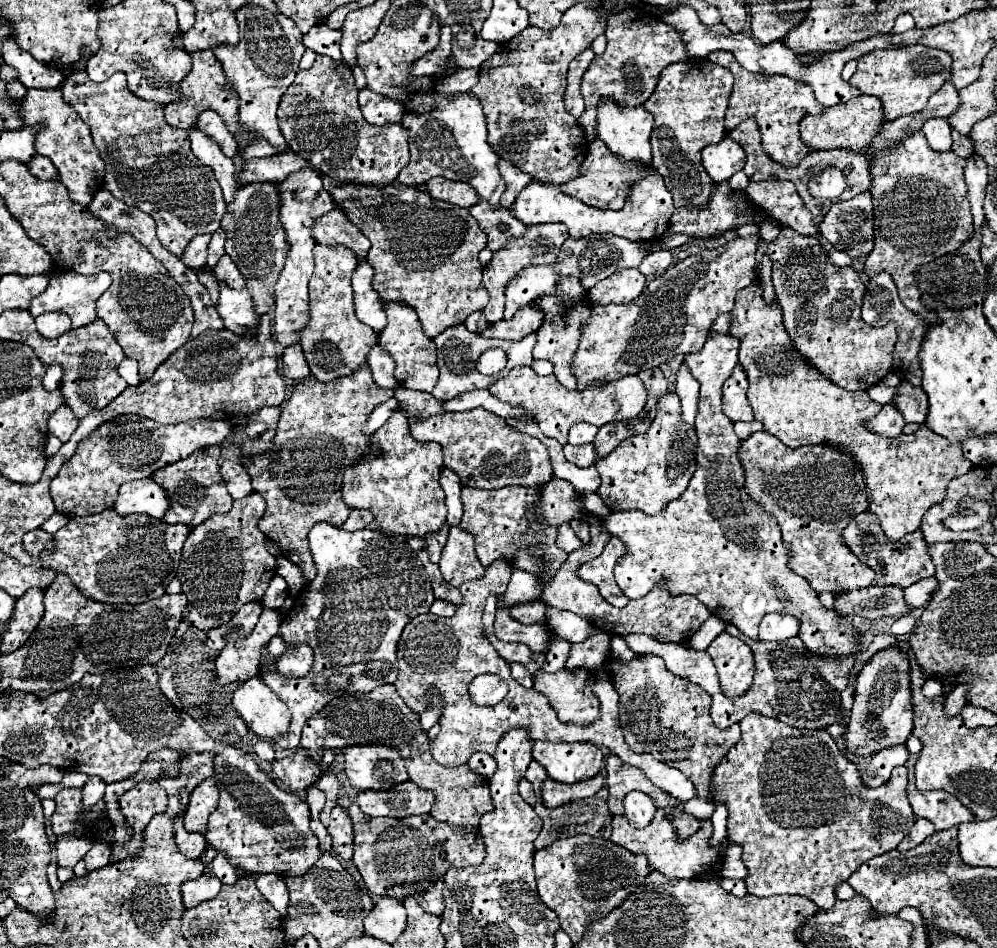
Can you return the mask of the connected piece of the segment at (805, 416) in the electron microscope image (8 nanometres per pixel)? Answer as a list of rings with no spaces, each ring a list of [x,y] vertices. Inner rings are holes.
[[[756,279],[746,289],[740,289],[736,295],[736,303],[732,309],[732,327],[730,333],[740,339],[740,355],[738,363],[744,367],[748,375],[748,401],[754,411],[754,419],[764,423],[764,431],[778,437],[788,447],[804,447],[804,445],[832,445],[838,451],[846,453],[850,459],[854,459],[866,481],[866,495],[868,495],[868,513],[874,513],[880,519],[880,525],[886,536],[897,541],[904,535],[920,528],[924,513],[946,495],[946,485],[952,477],[962,475],[972,469],[972,463],[962,455],[960,443],[950,443],[948,439],[942,439],[940,435],[932,433],[926,425],[918,429],[918,433],[906,435],[901,433],[897,437],[884,437],[878,433],[872,433],[866,427],[866,421],[872,419],[882,405],[872,401],[868,393],[856,393],[836,387],[834,383],[828,383],[824,375],[818,371],[812,371],[796,351],[792,351],[792,343],[788,343],[786,331],[782,327],[782,315],[778,303],[766,305],[762,301],[762,287]]]

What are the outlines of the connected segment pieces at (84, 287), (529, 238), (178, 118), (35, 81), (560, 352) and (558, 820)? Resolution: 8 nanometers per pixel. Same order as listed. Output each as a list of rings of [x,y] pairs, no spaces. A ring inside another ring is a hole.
[[[54,275],[46,291],[30,301],[28,311],[34,317],[48,311],[64,311],[72,319],[72,329],[78,329],[96,319],[96,301],[106,291],[108,285],[110,285],[110,275]]]
[[[544,223],[544,225],[530,225],[528,235],[524,239],[512,239],[508,247],[502,247],[500,251],[494,253],[492,261],[482,269],[482,285],[490,293],[490,303],[484,307],[484,315],[488,323],[496,323],[502,319],[504,311],[504,301],[506,301],[506,287],[512,277],[516,277],[522,269],[530,265],[554,265],[560,245],[568,237],[568,229],[564,223]]]
[[[196,51],[190,57],[192,57],[192,69],[178,83],[180,99],[164,105],[164,115],[166,115],[168,125],[180,127],[180,129],[190,129],[196,125],[196,117],[202,113],[202,109],[214,109],[218,115],[222,115],[230,133],[234,133],[234,137],[240,137],[240,135],[236,135],[236,107],[238,107],[236,93],[232,93],[232,89],[228,87],[220,61],[216,59],[216,55],[212,51]]]
[[[14,37],[2,41],[2,59],[18,71],[18,77],[26,87],[58,87],[66,79],[66,75],[56,71],[56,67],[42,65],[30,53],[22,51]]]
[[[560,277],[554,295],[540,295],[532,301],[532,307],[544,315],[542,325],[536,331],[536,345],[534,345],[534,359],[548,359],[554,363],[554,375],[558,381],[568,387],[576,389],[576,377],[572,373],[572,359],[578,349],[578,341],[582,335],[584,321],[592,315],[592,303],[588,299],[588,291],[584,289],[582,281],[576,277]]]
[[[602,787],[594,797],[580,799],[580,801],[574,801],[574,803],[566,803],[566,805],[560,805],[560,807],[556,807],[556,809],[548,809],[542,801],[538,801],[536,807],[534,807],[534,811],[536,811],[538,817],[544,821],[544,827],[542,827],[540,835],[538,835],[538,839],[534,841],[536,849],[548,847],[548,845],[554,843],[556,839],[572,837],[572,835],[578,835],[578,833],[588,833],[588,835],[592,835],[592,837],[610,839],[610,835],[612,835],[612,827],[610,827],[612,813],[610,813],[608,807],[606,807],[606,797],[608,797],[608,791],[606,791],[606,787]]]

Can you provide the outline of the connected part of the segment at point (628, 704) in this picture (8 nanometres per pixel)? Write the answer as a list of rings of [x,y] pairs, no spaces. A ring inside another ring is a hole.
[[[638,655],[628,665],[618,665],[612,657],[614,687],[620,695],[620,725],[624,739],[634,753],[650,753],[668,767],[680,769],[696,787],[696,797],[712,801],[712,771],[724,759],[728,749],[740,741],[740,727],[718,729],[710,717],[712,697],[690,679],[678,677],[664,667],[654,655]]]

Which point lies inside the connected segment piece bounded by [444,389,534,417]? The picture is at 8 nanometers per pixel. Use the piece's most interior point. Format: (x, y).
(483, 398)

